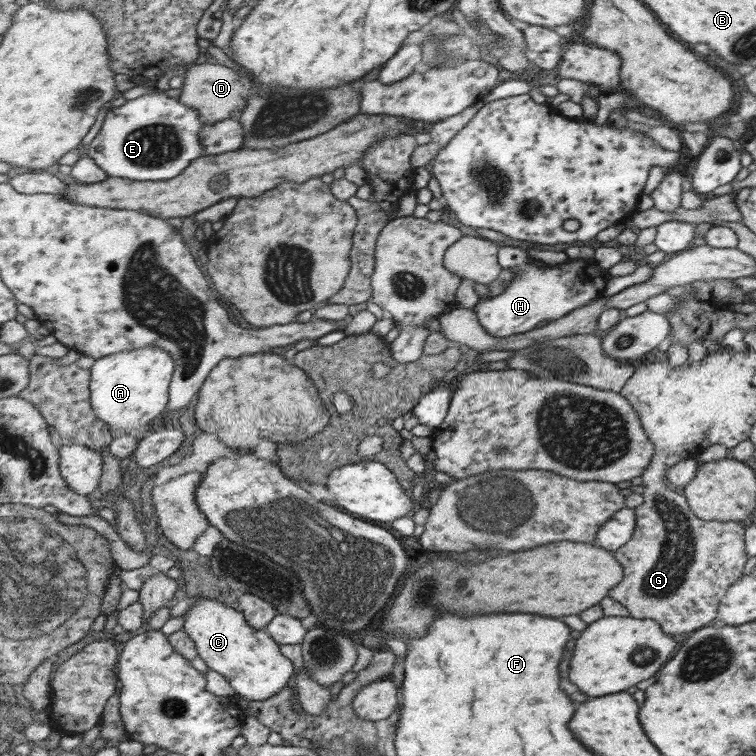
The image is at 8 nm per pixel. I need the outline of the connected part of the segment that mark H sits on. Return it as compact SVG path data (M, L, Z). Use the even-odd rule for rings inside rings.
M501 246L497 262L514 272L514 279L497 297L476 307L477 316L487 330L496 338L507 338L547 326L559 318L567 317L577 308L597 301L607 288L609 272L604 273L597 260L568 260L562 265L540 267L529 262L526 250L519 247Z

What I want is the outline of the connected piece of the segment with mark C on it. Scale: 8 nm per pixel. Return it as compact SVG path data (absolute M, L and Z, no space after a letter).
M197 596L200 599L194 606L189 609L183 616L186 618L184 628L186 633L196 642L200 658L207 664L209 669L220 673L235 690L240 698L251 700L270 700L287 689L287 684L295 672L293 662L281 654L279 643L265 629L257 629L248 623L243 611L237 611L228 604L218 602L216 598L207 596Z

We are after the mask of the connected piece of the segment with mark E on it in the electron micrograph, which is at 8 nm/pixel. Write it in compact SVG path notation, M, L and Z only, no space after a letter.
M155 88L155 93L141 95L109 110L87 156L94 158L109 177L131 181L171 181L193 161L205 156L200 141L205 124L197 109Z

